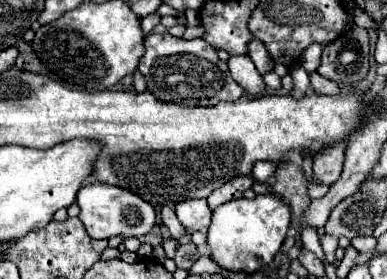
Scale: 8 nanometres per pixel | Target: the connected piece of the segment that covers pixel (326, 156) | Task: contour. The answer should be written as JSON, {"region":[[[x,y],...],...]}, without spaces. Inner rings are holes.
{"region":[[[340,142],[336,146],[330,146],[324,152],[316,154],[310,180],[318,182],[322,186],[332,186],[332,182],[336,182],[336,178],[340,176],[340,170],[342,170],[344,146],[346,146],[346,142]]]}

